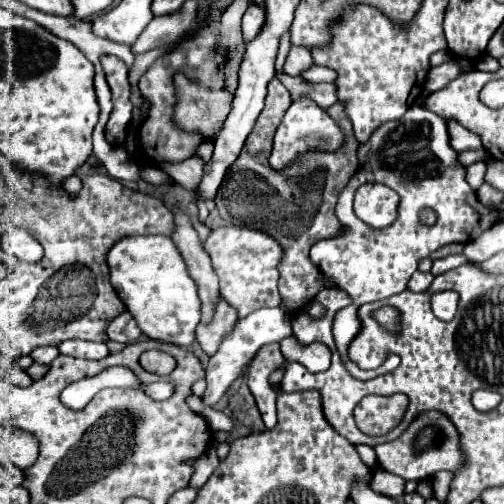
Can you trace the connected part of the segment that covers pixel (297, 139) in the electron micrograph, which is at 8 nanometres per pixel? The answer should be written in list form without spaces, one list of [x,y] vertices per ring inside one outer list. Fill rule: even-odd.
[[[298,99],[290,105],[290,109],[286,111],[286,115],[276,131],[274,149],[270,155],[270,167],[274,171],[284,171],[284,167],[290,167],[298,157],[302,157],[310,151],[335,152],[336,149],[340,149],[344,139],[346,137],[344,137],[340,125],[326,113],[326,109],[318,107],[310,99]]]

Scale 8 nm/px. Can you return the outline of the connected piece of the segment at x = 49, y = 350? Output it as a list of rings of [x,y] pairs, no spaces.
[[[46,345],[46,347],[36,347],[36,349],[30,353],[30,357],[32,357],[36,363],[42,363],[42,365],[50,365],[52,359],[56,359],[56,355],[58,355],[58,347],[50,347],[50,345]]]

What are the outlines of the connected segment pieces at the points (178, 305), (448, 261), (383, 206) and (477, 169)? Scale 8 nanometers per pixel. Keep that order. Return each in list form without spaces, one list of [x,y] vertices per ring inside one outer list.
[[[170,237],[122,239],[112,247],[112,253],[108,253],[108,267],[116,293],[144,335],[178,347],[192,345],[201,320],[201,301],[196,283]]]
[[[448,255],[448,257],[442,257],[442,259],[436,259],[434,265],[432,265],[432,275],[440,275],[440,273],[446,273],[450,269],[456,269],[460,265],[468,263],[464,259],[464,255]]]
[[[366,183],[356,191],[354,211],[364,223],[372,227],[386,227],[394,223],[396,207],[398,195],[384,185]]]
[[[483,161],[482,163],[478,162],[468,166],[468,183],[472,185],[472,189],[475,191],[484,183],[486,168],[486,163]]]

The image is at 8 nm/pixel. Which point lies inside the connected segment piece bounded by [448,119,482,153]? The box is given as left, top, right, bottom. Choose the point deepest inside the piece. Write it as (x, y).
(460, 137)

